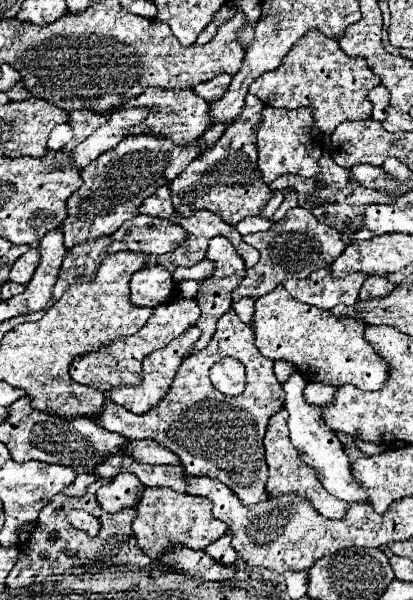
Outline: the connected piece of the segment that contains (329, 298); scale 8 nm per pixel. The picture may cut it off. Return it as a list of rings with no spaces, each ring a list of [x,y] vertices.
[[[324,268],[308,278],[291,278],[282,284],[296,300],[330,310],[336,304],[354,304],[364,280],[366,276],[360,276],[358,272],[348,274],[346,278],[332,278],[330,270]]]

